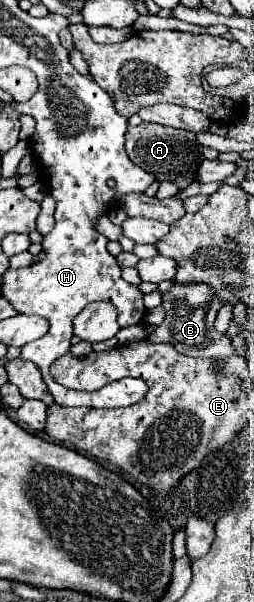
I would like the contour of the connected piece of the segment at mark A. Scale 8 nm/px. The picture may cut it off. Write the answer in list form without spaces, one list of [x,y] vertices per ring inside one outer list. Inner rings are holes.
[[[140,123],[126,131],[126,153],[134,165],[148,169],[158,181],[176,183],[180,189],[196,183],[196,173],[202,161],[202,147],[196,139],[182,139],[182,129],[158,125],[158,123]]]

